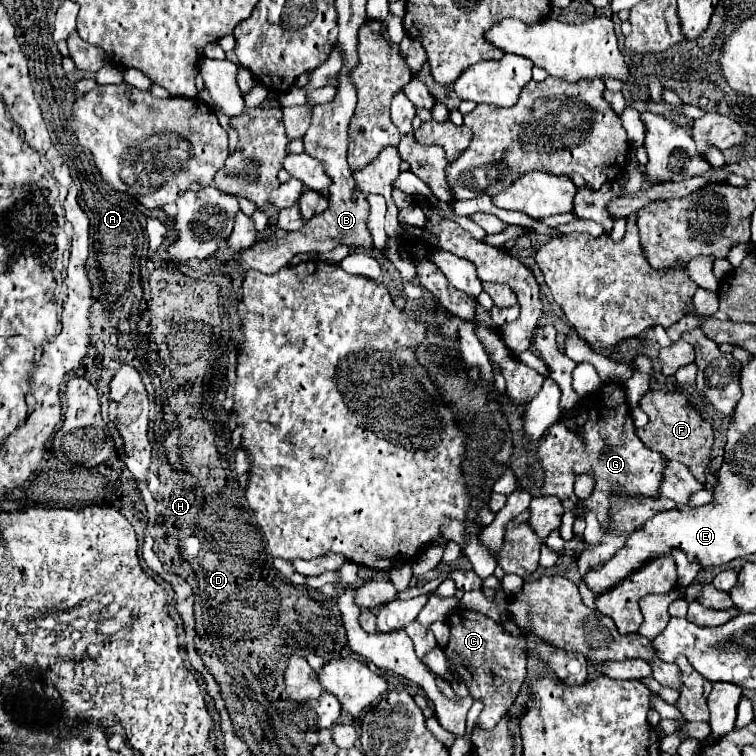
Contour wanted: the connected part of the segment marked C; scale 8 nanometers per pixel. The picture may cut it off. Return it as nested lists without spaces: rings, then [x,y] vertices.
[[[455,610],[447,624],[451,626],[451,638],[447,644],[447,658],[459,666],[455,674],[463,678],[469,686],[469,694],[473,698],[481,698],[485,708],[477,718],[477,726],[493,728],[505,710],[513,704],[519,688],[525,680],[525,664],[527,664],[527,640],[517,640],[503,630],[501,624],[491,622],[485,614],[473,610]]]

